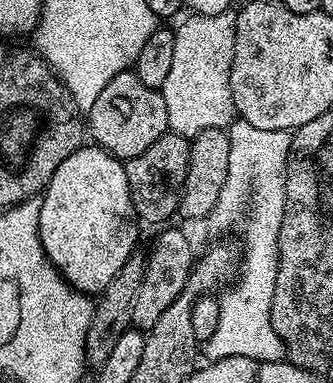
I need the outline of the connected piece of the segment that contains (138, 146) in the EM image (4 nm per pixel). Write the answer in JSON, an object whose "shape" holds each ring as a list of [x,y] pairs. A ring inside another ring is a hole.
{"shape":[[[133,70],[114,76],[89,109],[90,139],[92,136],[95,139],[92,141],[98,147],[124,162],[149,150],[149,146],[153,146],[153,142],[157,142],[157,138],[161,138],[161,134],[168,130],[166,102],[162,91],[145,86],[145,82],[141,82]]]}

